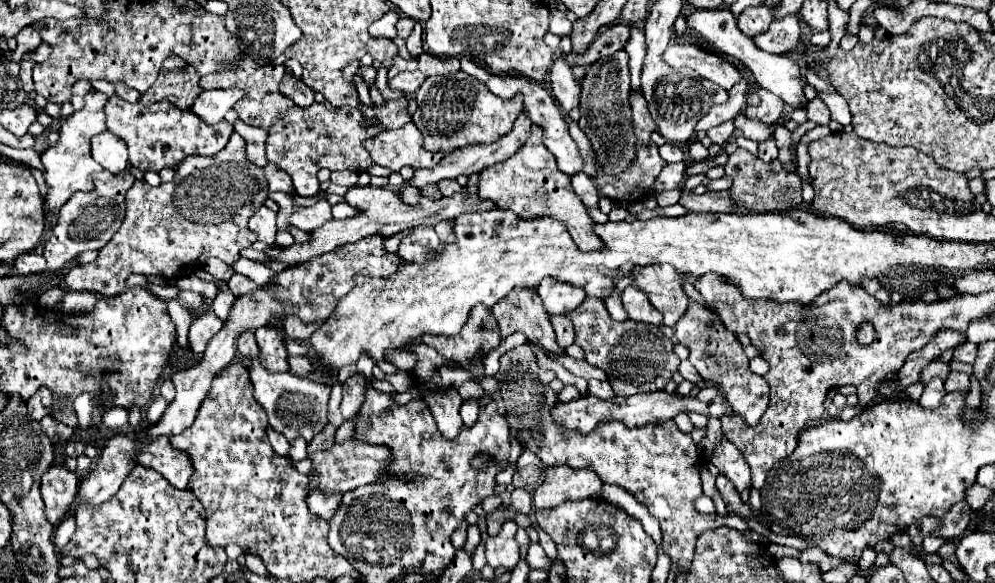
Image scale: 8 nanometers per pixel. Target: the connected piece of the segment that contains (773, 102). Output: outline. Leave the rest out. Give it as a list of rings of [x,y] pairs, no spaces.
[[[759,88],[757,94],[761,96],[761,104],[759,106],[749,106],[745,110],[745,116],[747,118],[757,118],[761,122],[765,122],[767,126],[775,124],[779,118],[781,118],[781,112],[783,112],[783,102],[781,98],[773,96],[771,92],[767,92],[765,88]]]

